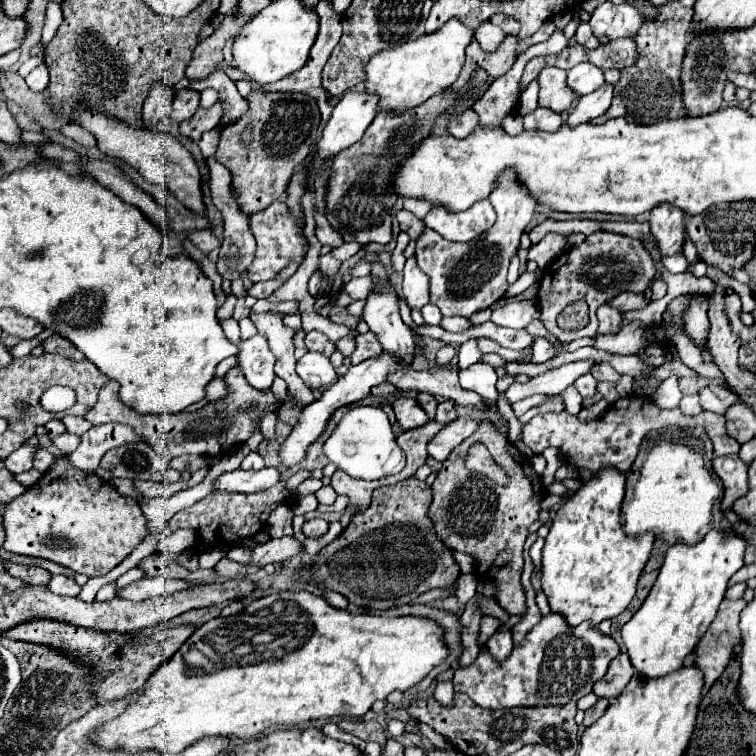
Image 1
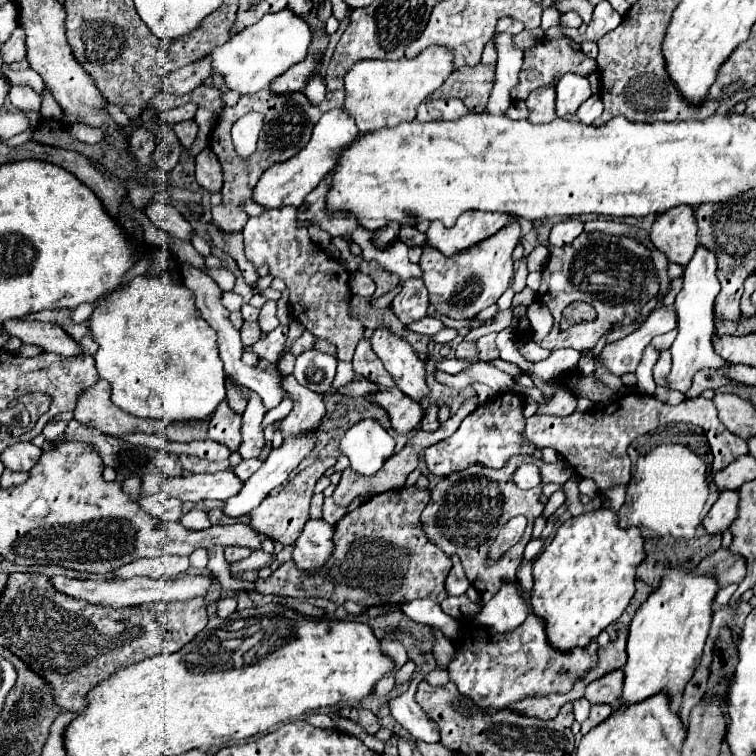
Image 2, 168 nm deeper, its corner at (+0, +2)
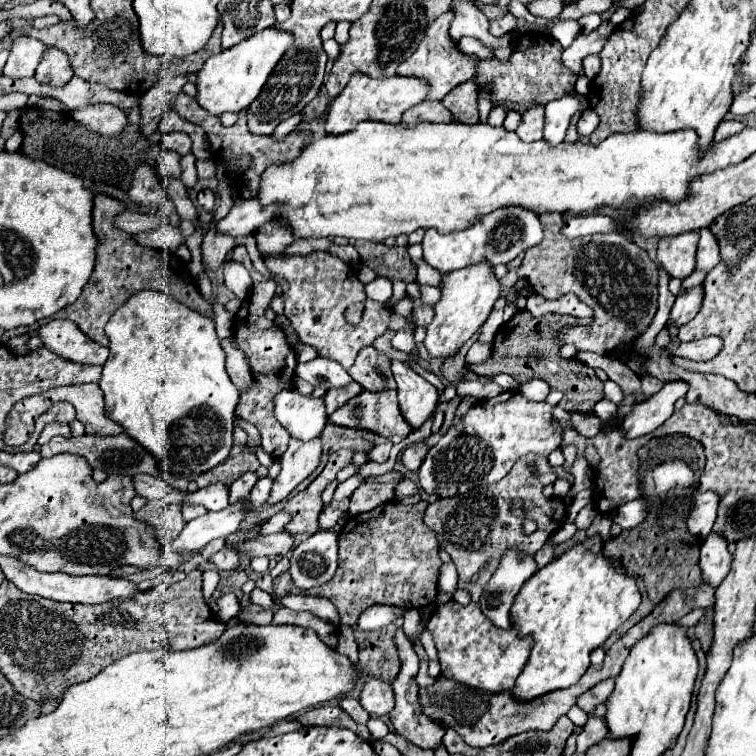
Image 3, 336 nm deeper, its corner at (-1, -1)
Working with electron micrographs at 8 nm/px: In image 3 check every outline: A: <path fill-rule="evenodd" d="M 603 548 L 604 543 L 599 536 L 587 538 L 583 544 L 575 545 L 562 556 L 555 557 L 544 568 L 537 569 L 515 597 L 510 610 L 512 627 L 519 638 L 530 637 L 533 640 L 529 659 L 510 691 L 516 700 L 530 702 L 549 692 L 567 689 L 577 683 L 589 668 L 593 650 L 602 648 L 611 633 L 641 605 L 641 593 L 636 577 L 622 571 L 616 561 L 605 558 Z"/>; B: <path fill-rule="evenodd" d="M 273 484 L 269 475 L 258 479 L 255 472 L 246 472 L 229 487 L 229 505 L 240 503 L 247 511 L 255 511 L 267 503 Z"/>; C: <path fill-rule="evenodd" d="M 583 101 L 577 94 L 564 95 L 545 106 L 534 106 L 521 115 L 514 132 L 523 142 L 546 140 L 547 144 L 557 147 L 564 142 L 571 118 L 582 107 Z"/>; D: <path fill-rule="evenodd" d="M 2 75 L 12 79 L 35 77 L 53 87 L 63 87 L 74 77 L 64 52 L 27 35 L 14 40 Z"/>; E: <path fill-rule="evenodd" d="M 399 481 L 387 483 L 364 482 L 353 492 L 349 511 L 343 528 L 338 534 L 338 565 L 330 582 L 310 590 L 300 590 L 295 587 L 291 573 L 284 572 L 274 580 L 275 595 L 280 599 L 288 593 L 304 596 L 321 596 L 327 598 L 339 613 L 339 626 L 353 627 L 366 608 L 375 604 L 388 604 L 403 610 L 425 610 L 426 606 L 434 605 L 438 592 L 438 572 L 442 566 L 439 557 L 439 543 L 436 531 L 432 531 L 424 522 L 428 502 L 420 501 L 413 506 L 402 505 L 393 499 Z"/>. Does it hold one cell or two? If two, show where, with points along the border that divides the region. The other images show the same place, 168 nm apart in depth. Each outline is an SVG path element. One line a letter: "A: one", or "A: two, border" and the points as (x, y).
A: one
B: two, border (258, 479), (248, 496), (248, 501), (256, 507)
C: two, border (544, 106), (543, 123), (542, 139)
D: two, border (46, 47), (45, 53), (36, 65), (34, 76)
E: two, border (393, 501), (391, 500), (377, 505), (370, 510), (348, 516)

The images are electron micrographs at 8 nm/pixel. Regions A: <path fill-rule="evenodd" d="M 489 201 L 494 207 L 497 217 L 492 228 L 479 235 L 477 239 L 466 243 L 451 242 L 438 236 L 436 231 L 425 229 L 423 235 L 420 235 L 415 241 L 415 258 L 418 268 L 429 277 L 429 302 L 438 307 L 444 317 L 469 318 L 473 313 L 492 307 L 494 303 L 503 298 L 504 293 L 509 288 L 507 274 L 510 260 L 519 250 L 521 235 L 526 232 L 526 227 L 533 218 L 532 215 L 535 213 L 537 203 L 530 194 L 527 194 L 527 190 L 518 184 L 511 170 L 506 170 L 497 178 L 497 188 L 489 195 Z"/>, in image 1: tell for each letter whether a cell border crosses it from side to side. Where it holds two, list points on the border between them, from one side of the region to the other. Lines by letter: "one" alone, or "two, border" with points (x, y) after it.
A: one

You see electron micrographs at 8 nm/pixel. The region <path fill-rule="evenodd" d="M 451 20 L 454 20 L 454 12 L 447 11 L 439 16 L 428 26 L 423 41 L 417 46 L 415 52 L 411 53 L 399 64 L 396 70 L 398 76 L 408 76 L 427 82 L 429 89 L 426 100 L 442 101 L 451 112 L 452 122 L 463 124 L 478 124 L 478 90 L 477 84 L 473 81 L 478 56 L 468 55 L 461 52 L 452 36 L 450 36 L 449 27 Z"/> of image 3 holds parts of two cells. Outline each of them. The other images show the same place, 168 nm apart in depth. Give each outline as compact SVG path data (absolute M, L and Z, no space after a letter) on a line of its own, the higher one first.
M447 11L437 17L428 26L423 41L417 46L415 52L411 53L411 56L408 56L402 64L399 64L396 70L398 76L414 77L427 82L429 89L426 100L443 101L443 98L446 98L455 87L473 78L477 63L479 63L478 56L469 56L458 49L449 32L451 20L454 20L453 11Z
M473 79L468 80L463 84L459 84L452 92L443 98L442 103L451 112L452 122L459 122L463 124L478 124L478 90L477 84Z

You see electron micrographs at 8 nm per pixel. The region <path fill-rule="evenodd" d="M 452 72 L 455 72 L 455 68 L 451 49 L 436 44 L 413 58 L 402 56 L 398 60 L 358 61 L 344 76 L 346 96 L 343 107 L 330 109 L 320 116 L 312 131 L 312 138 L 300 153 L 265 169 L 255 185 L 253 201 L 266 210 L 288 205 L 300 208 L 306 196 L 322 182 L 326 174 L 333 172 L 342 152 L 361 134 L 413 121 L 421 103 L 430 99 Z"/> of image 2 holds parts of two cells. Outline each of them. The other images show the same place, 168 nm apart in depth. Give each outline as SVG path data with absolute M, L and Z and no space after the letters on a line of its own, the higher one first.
M436 44L430 45L413 58L363 59L354 64L344 76L346 96L343 109L355 120L360 134L413 121L421 103L430 99L452 72L455 72L455 68L451 49Z
M333 108L320 116L318 123L312 131L312 138L306 147L287 161L273 164L265 173L262 173L258 184L255 185L253 201L267 209L285 208L293 205L300 208L306 196L318 186L322 179L333 172L333 168L340 159L342 152L357 141L361 134L355 120L343 109Z

